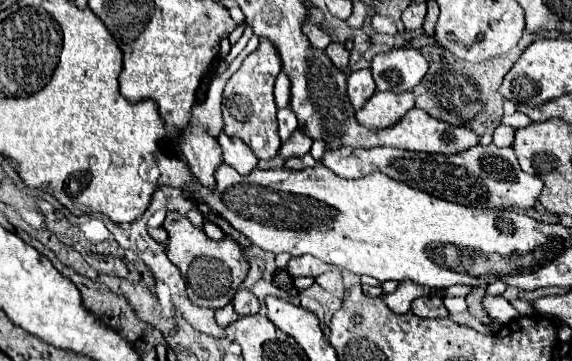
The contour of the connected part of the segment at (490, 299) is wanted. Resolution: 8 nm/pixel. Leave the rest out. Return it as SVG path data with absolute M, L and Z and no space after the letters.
M486 296L484 298L484 308L488 310L490 318L496 318L504 324L518 318L518 312L512 308L512 304L510 302L498 302L496 296Z

